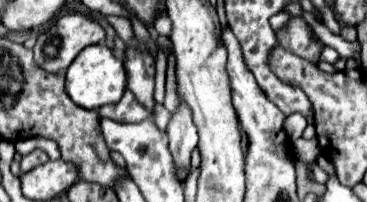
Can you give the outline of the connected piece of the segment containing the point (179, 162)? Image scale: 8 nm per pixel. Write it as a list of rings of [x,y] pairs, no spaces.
[[[180,102],[180,110],[172,116],[166,134],[170,140],[170,154],[174,158],[176,178],[180,184],[184,184],[190,176],[190,154],[198,144],[198,132],[184,102]]]

